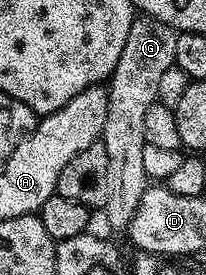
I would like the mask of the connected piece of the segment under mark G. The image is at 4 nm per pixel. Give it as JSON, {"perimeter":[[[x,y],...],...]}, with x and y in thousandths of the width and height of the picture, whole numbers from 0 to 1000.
{"perimeter":[[[665,58],[631,98],[631,127],[612,127],[612,171],[592,171],[592,215],[573,215],[573,244],[553,244],[524,309],[524,400],[515,404],[515,462],[495,487],[495,509],[515,535],[515,738],[495,764],[495,785],[524,800],[544,833],[617,836],[621,815],[650,796],[650,767],[670,767],[670,738],[689,709],[728,680],[728,647],[689,607],[689,549],[704,535],[709,491],[704,436],[709,404],[738,382],[762,378],[767,302],[782,276],[854,229],[854,127],[859,109],[830,105],[806,84],[786,84],[743,62]]]}

